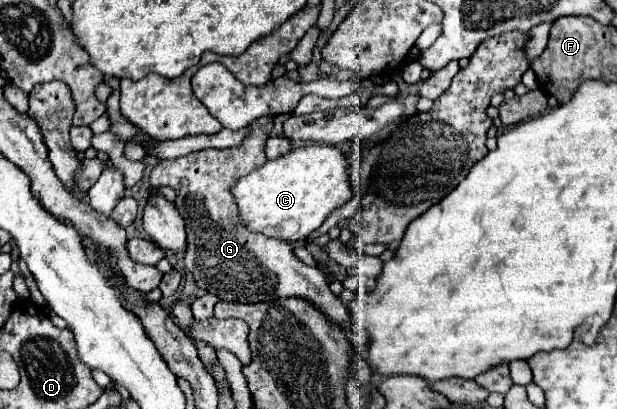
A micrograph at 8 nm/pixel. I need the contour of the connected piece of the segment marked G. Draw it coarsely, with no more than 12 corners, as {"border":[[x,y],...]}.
{"border":[[273,119],[233,149],[163,159],[185,267],[221,301],[299,297],[363,351],[353,313],[289,243],[237,223],[233,183]]}

